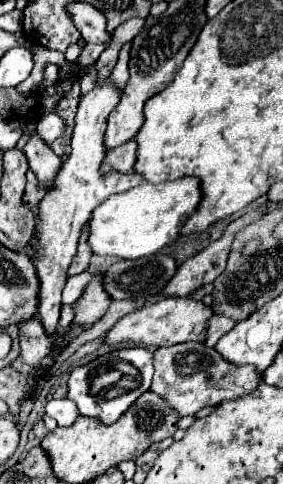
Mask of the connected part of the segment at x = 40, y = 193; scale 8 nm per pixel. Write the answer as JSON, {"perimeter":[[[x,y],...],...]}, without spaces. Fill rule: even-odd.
{"perimeter":[[[32,171],[26,173],[26,191],[24,191],[24,197],[22,197],[22,203],[30,209],[36,209],[36,205],[42,201],[44,197],[44,189],[38,187],[38,181],[36,181],[36,175]]]}

